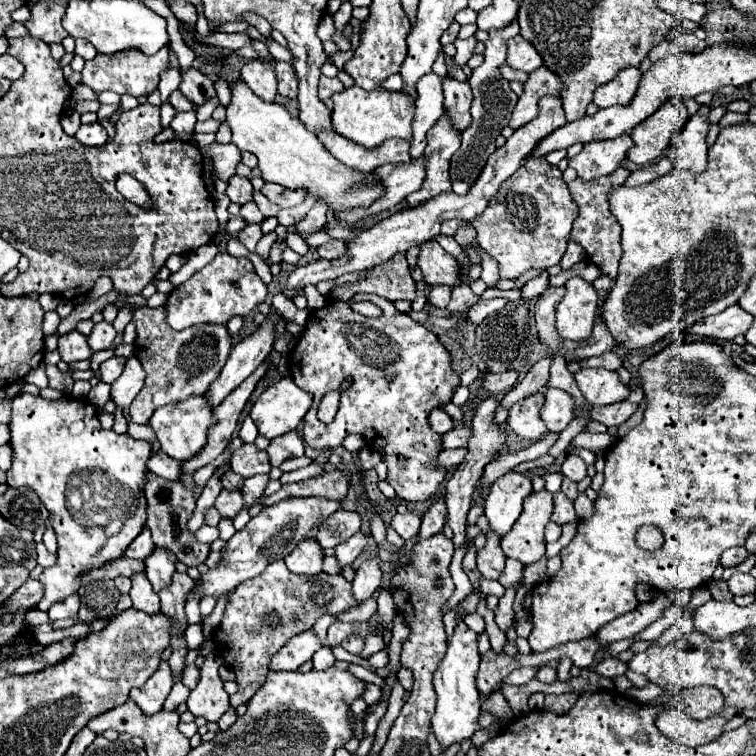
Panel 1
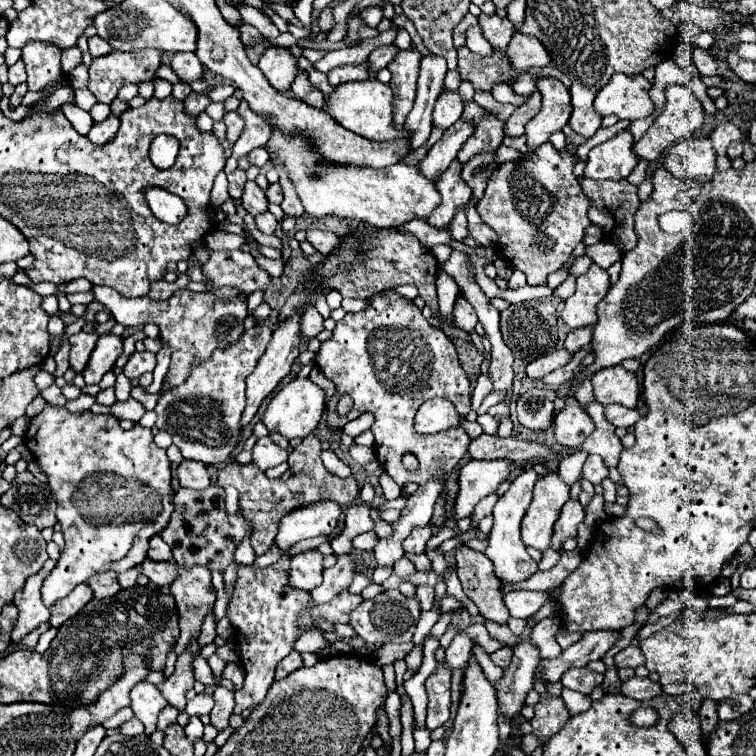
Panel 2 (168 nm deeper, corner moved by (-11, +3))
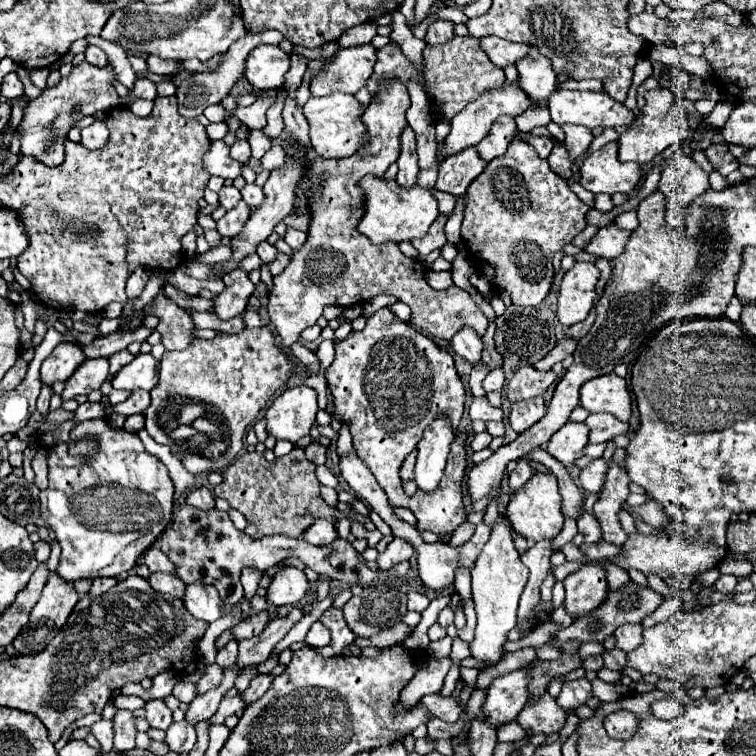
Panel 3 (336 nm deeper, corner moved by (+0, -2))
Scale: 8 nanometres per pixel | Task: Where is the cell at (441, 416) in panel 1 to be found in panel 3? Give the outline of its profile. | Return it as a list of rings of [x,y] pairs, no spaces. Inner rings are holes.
[[[480,432],[480,434],[470,434],[468,438],[468,446],[470,450],[482,450],[484,446],[488,446],[492,440],[492,436],[488,432]]]

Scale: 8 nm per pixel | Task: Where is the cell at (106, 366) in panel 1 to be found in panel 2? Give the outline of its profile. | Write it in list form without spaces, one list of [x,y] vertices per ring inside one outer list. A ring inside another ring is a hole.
[[[135,351],[135,353],[129,357],[127,365],[123,367],[123,373],[125,373],[129,379],[137,379],[137,377],[141,377],[143,373],[153,371],[155,365],[157,365],[155,353],[151,353],[151,351],[143,351],[143,353]]]

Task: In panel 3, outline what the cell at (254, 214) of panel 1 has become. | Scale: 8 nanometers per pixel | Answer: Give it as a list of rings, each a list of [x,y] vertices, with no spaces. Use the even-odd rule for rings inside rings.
[[[266,240],[260,242],[260,246],[256,248],[256,252],[258,252],[258,256],[262,258],[262,262],[272,262],[272,260],[276,258],[276,254],[278,254],[278,250],[276,250],[272,244],[268,244]]]

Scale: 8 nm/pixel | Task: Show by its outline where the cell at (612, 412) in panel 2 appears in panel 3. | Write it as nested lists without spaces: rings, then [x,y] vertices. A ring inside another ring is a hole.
[[[590,414],[586,426],[590,430],[590,442],[606,442],[628,430],[628,424],[620,422],[612,414]]]

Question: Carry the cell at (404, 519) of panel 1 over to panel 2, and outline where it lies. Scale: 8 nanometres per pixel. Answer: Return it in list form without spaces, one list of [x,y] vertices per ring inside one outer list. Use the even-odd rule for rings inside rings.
[[[429,527],[413,529],[411,535],[403,541],[403,551],[405,553],[425,553],[425,545],[427,545],[429,537],[431,537]]]

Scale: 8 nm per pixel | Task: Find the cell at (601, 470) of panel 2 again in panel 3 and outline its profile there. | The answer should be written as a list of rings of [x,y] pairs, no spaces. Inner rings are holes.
[[[598,458],[592,460],[582,472],[580,472],[580,486],[586,492],[600,492],[604,486],[604,470],[606,470],[606,460]]]

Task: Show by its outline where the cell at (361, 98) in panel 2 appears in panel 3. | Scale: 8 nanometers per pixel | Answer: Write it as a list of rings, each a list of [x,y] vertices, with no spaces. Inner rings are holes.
[[[332,92],[322,98],[310,98],[304,104],[304,116],[310,124],[310,142],[318,156],[322,158],[344,158],[356,154],[368,142],[368,132],[362,122],[364,108],[352,96],[344,92]]]

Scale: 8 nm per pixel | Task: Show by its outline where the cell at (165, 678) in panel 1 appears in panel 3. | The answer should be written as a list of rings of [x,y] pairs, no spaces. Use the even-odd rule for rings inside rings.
[[[118,710],[114,716],[114,730],[116,730],[116,738],[114,738],[114,750],[120,752],[128,752],[132,748],[136,748],[136,716],[130,710]]]

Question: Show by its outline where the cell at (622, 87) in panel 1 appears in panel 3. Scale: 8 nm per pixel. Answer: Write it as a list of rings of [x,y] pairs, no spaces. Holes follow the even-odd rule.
[[[556,90],[548,100],[552,120],[556,124],[582,124],[586,128],[616,128],[634,122],[634,112],[614,100],[608,92],[580,92],[580,90]]]

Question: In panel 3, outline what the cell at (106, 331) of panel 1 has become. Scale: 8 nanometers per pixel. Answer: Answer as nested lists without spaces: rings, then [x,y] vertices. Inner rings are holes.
[[[88,358],[66,380],[62,400],[70,400],[78,394],[90,394],[92,390],[100,388],[106,378],[108,378],[108,358]]]

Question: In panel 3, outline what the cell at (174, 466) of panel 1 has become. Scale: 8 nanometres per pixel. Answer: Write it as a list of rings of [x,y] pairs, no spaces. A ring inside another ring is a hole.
[[[196,486],[196,488],[192,488],[192,490],[186,494],[186,502],[192,504],[192,506],[196,506],[196,508],[202,508],[202,510],[214,508],[212,492],[210,492],[206,486]]]

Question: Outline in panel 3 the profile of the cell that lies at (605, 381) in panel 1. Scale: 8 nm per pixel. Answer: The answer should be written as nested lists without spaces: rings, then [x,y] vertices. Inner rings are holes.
[[[614,372],[588,380],[580,388],[580,406],[588,412],[608,412],[618,420],[628,422],[632,414],[632,398],[626,380]]]

